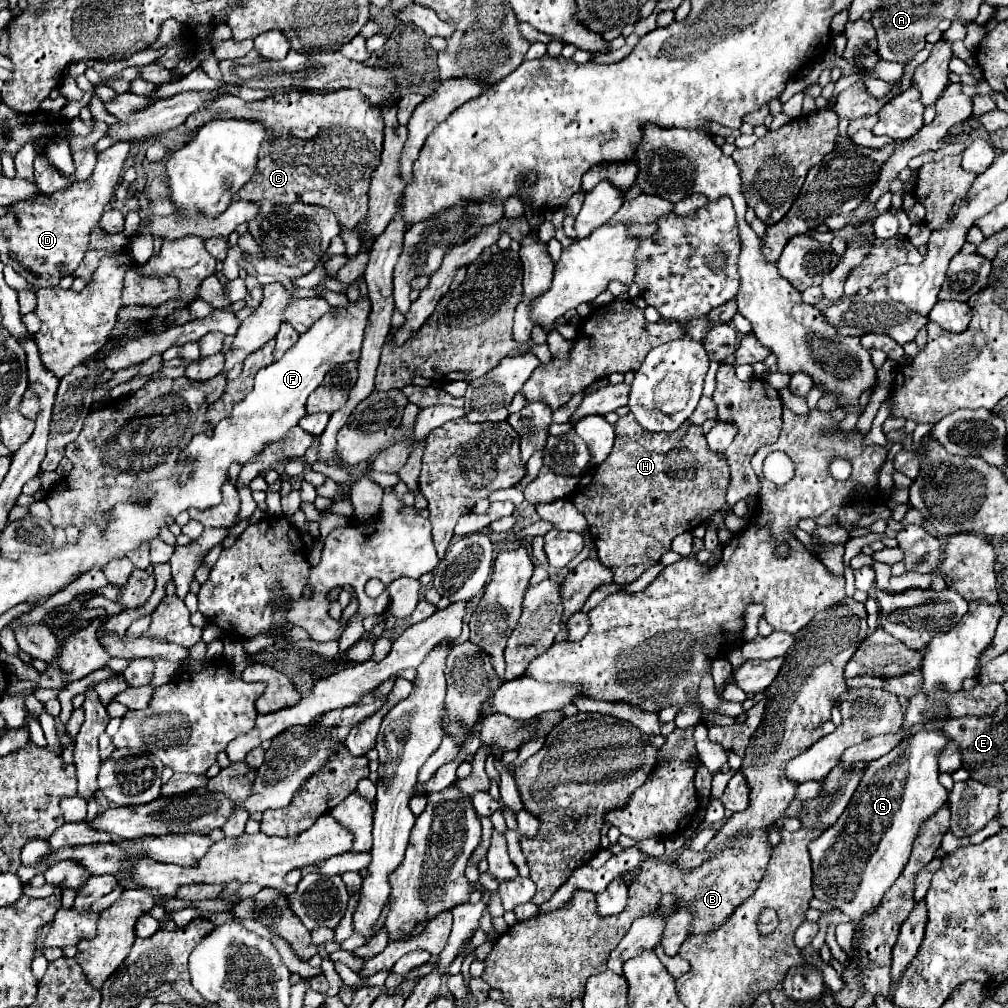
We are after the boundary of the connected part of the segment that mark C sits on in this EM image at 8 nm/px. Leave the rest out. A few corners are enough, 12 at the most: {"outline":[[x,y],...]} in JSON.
{"outline":[[360,91],[220,97],[270,155],[240,199],[366,215],[384,121]]}

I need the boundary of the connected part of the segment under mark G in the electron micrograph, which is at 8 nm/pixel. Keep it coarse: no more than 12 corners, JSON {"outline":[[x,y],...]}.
{"outline":[[906,735],[808,845],[814,897],[860,925],[946,803],[946,735]]}

